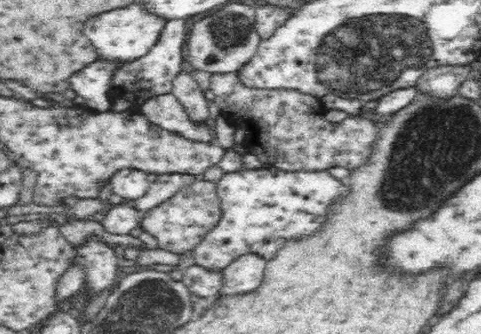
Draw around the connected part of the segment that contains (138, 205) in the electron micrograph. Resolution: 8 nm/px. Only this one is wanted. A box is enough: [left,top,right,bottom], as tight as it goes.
[125,174,195,215]

